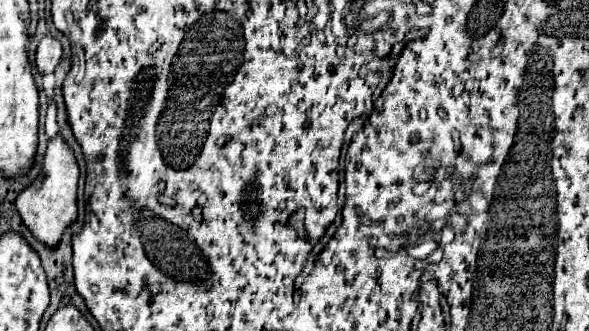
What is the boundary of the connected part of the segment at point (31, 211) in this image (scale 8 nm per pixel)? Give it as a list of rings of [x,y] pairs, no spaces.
[[[60,135],[48,139],[42,167],[44,167],[42,169],[44,179],[40,181],[38,187],[22,189],[22,193],[16,197],[16,209],[36,239],[44,241],[50,247],[56,247],[64,229],[76,219],[76,185],[78,185],[80,169],[72,149],[66,145],[66,141]]]

